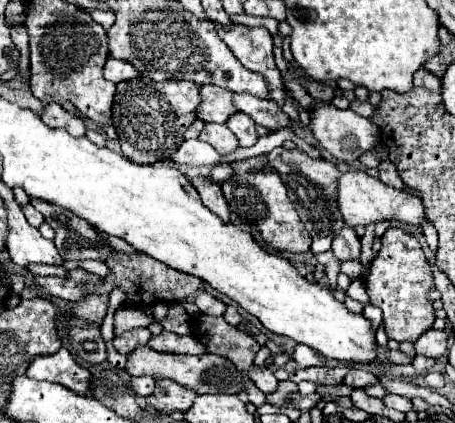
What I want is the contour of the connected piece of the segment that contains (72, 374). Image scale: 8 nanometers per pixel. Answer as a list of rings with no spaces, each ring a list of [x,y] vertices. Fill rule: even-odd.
[[[61,347],[57,351],[57,355],[35,357],[29,363],[27,377],[39,379],[39,381],[59,383],[59,385],[71,389],[73,393],[89,395],[91,373],[87,369],[83,369],[81,365],[77,365],[77,361],[73,359],[73,355],[65,347]]]

